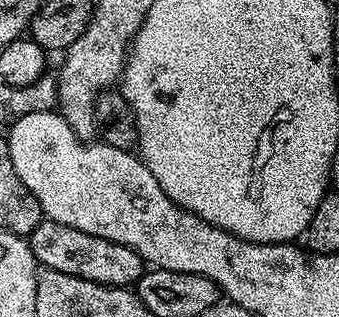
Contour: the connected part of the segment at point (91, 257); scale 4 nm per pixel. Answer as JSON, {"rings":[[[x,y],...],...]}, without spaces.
{"rings":[[[44,220],[29,235],[31,257],[40,267],[65,272],[81,280],[93,280],[102,286],[134,287],[145,272],[145,263],[133,248],[125,244],[113,244],[113,240],[101,240],[101,236],[89,236],[81,228],[69,228],[69,224],[57,224]]]}

